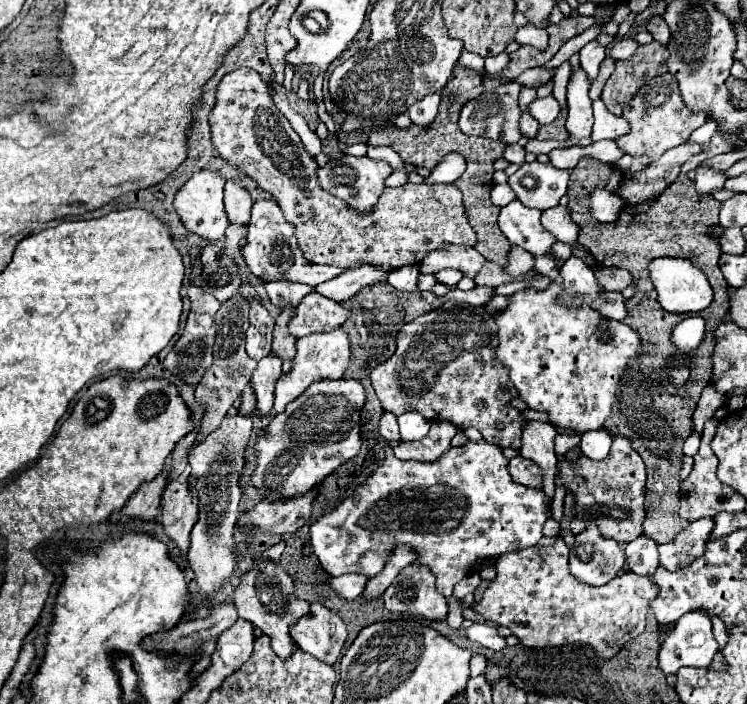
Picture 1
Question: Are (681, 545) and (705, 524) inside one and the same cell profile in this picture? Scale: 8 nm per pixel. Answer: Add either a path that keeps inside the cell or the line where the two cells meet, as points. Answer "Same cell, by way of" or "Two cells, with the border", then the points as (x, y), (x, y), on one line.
Same cell, by way of (691, 536)

